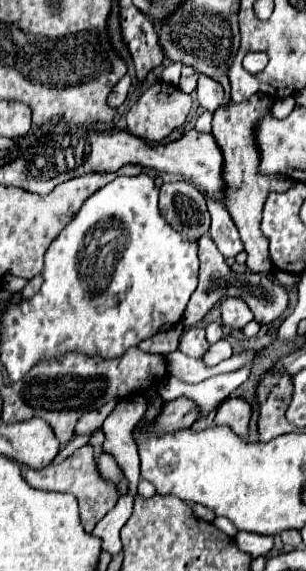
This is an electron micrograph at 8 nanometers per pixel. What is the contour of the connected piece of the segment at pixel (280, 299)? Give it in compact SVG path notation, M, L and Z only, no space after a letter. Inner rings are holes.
M202 236L200 238L198 256L200 256L200 282L198 282L198 288L192 294L192 298L190 298L188 306L186 306L186 312L182 316L182 324L184 326L190 328L190 326L196 326L198 322L202 322L204 316L212 310L212 306L220 298L228 298L228 296L242 298L250 306L250 310L254 314L254 320L260 326L272 324L288 308L288 292L286 292L286 288L276 278L272 278L268 274L254 274L254 272L244 272L244 274L230 272L230 266L224 262L224 256L218 252L218 248L210 240L210 236Z

